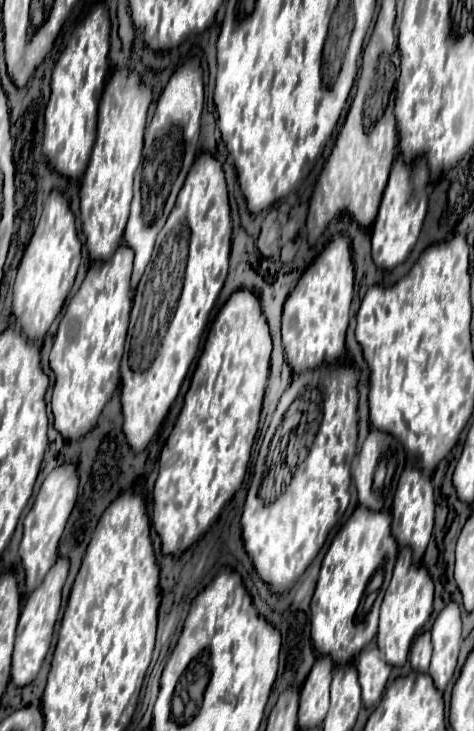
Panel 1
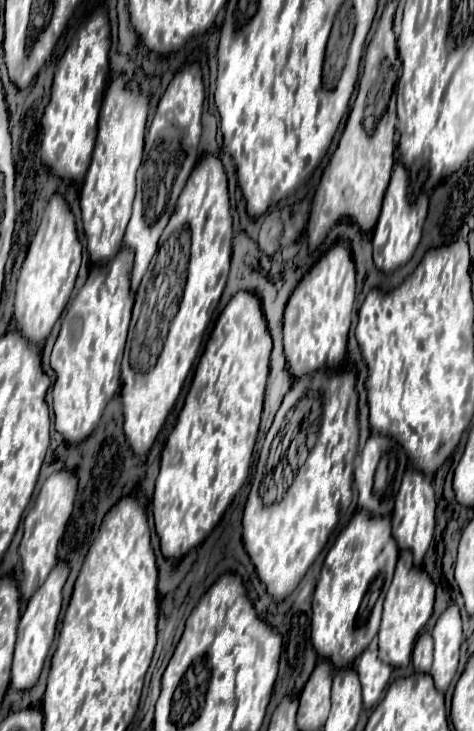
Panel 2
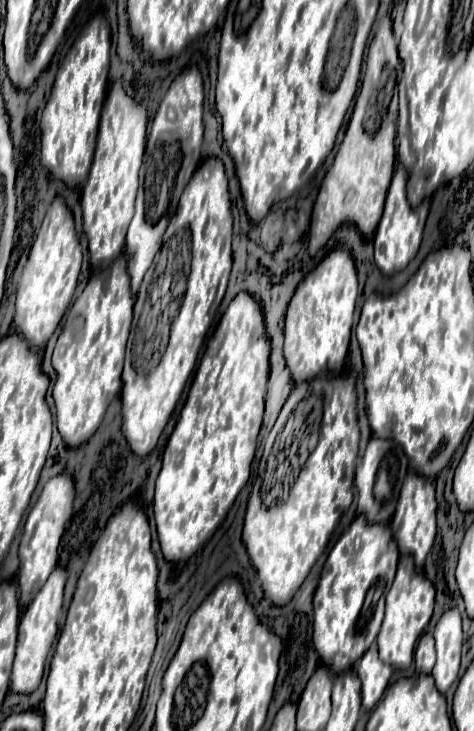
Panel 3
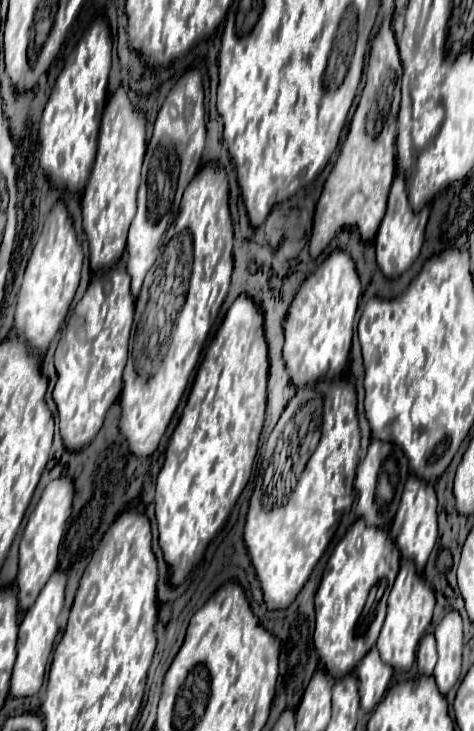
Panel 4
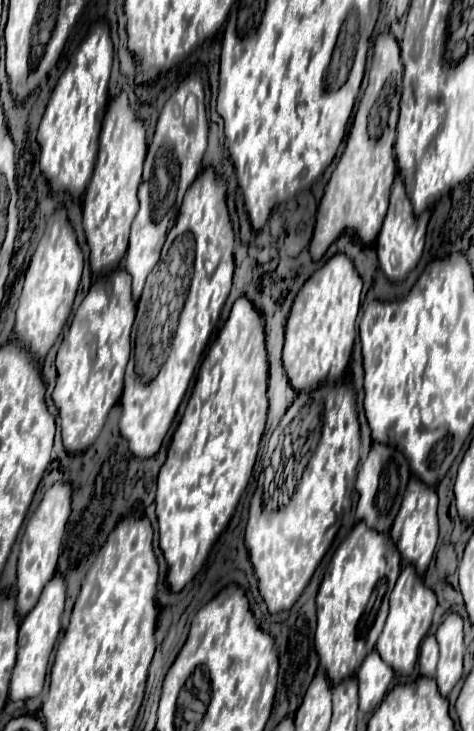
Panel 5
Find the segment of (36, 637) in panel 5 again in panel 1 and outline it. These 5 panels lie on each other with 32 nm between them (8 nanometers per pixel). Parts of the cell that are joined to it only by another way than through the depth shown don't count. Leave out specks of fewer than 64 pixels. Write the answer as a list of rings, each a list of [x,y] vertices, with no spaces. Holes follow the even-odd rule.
[[[58,558],[54,568],[50,568],[50,572],[46,574],[46,580],[24,602],[24,608],[20,612],[20,620],[18,620],[16,628],[16,644],[14,644],[11,662],[11,680],[16,686],[24,686],[24,684],[32,682],[48,654],[54,624],[56,624],[58,612],[60,612],[62,586],[64,586],[66,576],[68,576],[68,560]]]

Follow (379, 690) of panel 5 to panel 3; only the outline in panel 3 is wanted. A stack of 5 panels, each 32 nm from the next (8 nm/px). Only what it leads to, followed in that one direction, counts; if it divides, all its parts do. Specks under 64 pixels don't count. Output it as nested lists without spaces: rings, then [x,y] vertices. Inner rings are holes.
[[[370,648],[356,664],[356,674],[362,682],[362,706],[364,710],[372,710],[390,682],[392,668],[378,658],[378,652]]]

